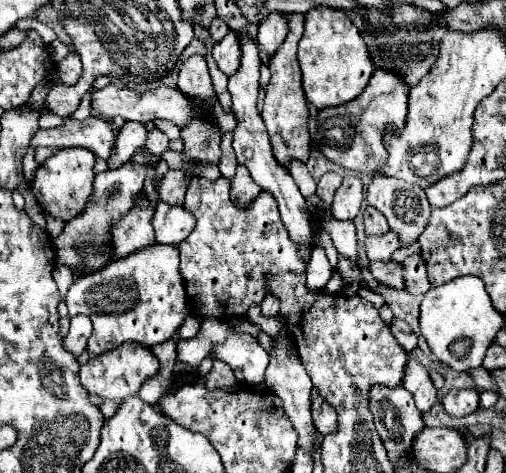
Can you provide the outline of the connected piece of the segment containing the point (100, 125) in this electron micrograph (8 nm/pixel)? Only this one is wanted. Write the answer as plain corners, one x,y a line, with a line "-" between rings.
91,116
87,122
65,120
57,128
37,130
31,138
33,148
41,146
57,146
57,148
87,148
95,152
95,156
107,160
111,156
113,146
113,132
107,122
101,118

